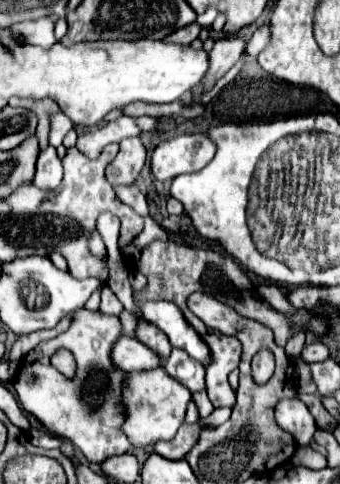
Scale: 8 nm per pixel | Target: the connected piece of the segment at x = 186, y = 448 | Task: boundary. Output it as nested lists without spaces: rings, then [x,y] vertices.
[[[183,424],[179,428],[179,432],[175,434],[175,438],[165,440],[165,442],[157,442],[155,452],[169,458],[169,460],[181,460],[191,452],[193,444],[197,444],[199,432],[201,432],[199,424]]]

